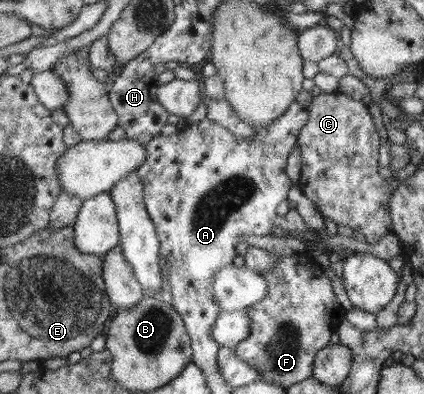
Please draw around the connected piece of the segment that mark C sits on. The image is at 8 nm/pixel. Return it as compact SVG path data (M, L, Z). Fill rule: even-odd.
M338 91L322 92L313 97L312 106L308 108L308 122L302 126L297 137L296 143L301 153L301 172L297 185L307 200L312 200L319 208L323 218L328 216L337 226L348 226L361 232L370 244L393 232L389 202L398 180L395 175L384 179L378 172L378 149L381 143L367 105Z

